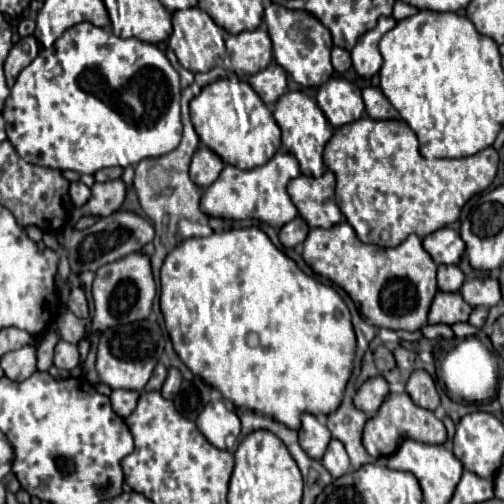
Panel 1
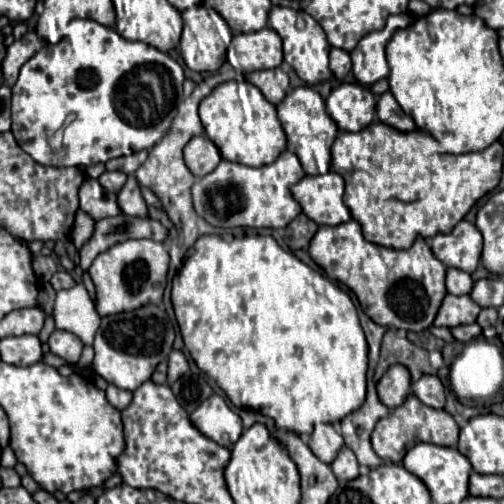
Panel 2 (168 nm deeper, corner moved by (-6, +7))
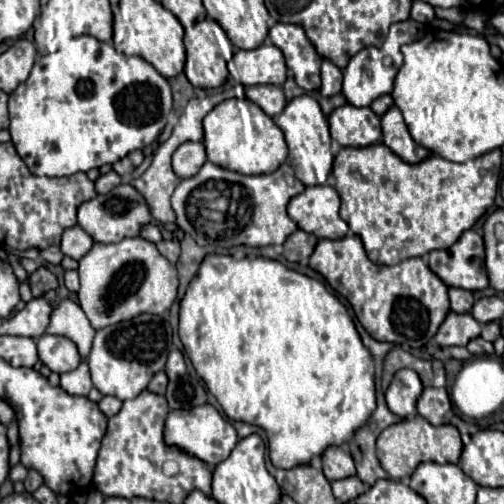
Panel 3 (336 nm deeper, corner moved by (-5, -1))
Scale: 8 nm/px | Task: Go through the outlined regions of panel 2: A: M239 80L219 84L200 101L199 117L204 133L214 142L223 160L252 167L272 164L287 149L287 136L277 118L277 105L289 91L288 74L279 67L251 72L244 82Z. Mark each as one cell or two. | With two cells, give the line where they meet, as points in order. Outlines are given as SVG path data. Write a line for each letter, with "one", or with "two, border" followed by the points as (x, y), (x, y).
A: two, border (247, 77), (271, 103), (276, 105)

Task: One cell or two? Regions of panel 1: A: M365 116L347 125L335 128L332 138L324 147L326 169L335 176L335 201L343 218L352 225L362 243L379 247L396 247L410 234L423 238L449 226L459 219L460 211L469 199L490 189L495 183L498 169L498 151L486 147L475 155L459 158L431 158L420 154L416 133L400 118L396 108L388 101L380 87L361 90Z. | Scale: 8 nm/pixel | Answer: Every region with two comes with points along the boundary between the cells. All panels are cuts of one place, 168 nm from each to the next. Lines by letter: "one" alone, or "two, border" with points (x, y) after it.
A: two, border (366, 115), (378, 119), (400, 119)

